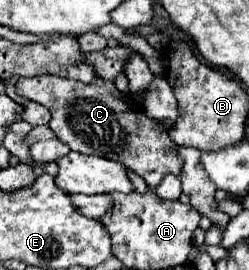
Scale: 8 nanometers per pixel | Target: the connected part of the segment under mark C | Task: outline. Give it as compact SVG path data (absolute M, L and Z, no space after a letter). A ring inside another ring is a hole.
M56 76L20 78L16 92L50 110L50 128L70 146L70 150L112 158L140 174L150 188L156 188L166 174L178 174L182 170L182 160L178 158L170 136L138 106L134 106L132 98L120 94L114 82L96 78L92 84L82 84Z

